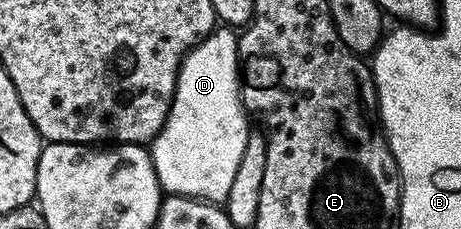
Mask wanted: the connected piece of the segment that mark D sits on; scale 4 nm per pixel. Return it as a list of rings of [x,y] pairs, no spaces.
[[[215,28],[183,58],[168,120],[149,147],[163,191],[225,203],[240,156],[244,156],[244,144],[252,132],[251,127],[246,127],[246,114],[240,89],[238,34],[230,28]]]

